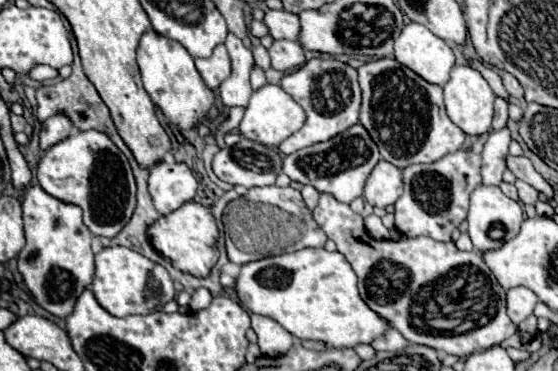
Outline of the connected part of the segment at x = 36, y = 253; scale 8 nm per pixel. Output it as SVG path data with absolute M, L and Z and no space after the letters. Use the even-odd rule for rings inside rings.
M27 186L23 196L23 224L27 244L19 252L19 272L29 286L35 302L53 316L65 318L73 312L77 296L93 280L93 234L81 220L81 208L63 204L41 186Z

